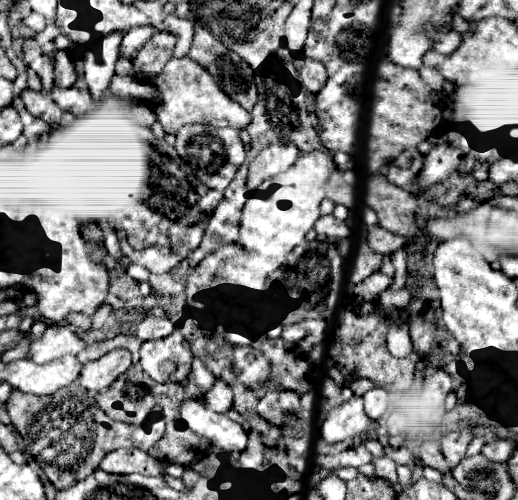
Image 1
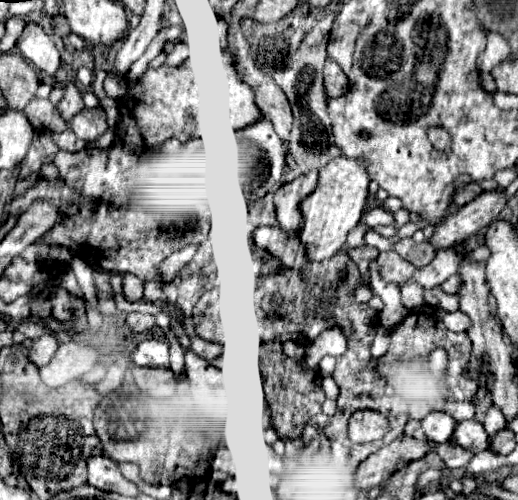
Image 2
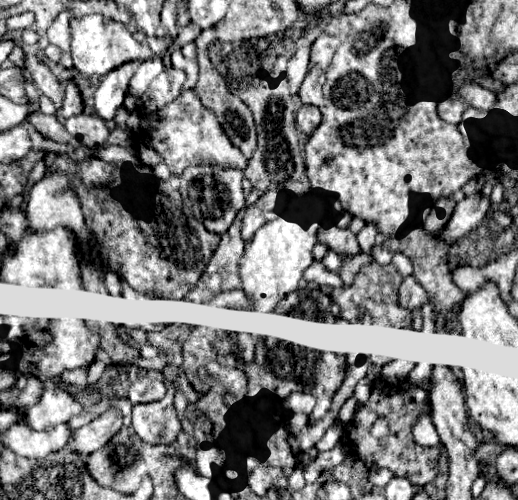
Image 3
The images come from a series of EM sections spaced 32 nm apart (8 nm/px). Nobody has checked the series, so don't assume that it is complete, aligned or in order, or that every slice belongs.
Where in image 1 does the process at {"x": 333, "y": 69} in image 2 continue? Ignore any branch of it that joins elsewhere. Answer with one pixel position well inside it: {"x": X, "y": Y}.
{"x": 314, "y": 75}

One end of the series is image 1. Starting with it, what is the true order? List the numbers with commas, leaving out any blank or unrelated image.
1, 3, 2

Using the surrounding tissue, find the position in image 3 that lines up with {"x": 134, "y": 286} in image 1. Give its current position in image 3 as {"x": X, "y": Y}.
{"x": 129, "y": 347}

